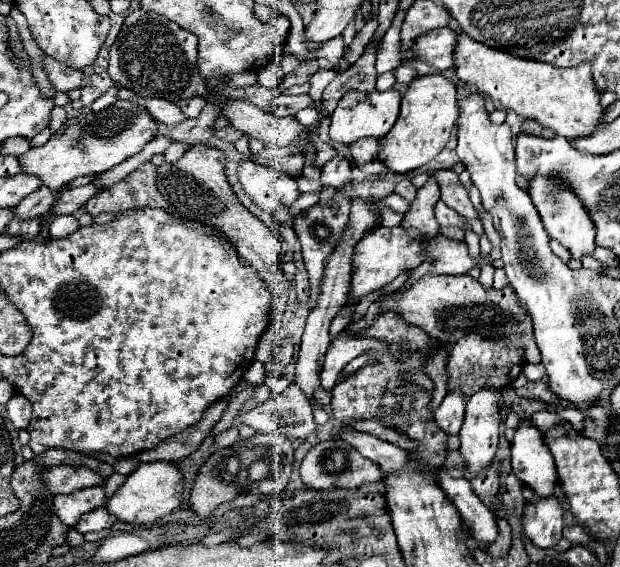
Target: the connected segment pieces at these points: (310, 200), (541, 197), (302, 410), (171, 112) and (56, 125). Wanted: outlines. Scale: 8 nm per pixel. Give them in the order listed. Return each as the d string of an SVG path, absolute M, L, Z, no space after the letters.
M302 193L297 199L297 202L291 206L292 218L298 216L301 210L307 210L319 201L319 194L316 193Z
M535 176L529 182L529 194L531 200L543 220L543 226L547 230L547 234L555 240L559 240L567 250L571 250L573 258L581 258L583 254L591 254L595 250L595 228L591 218L587 216L587 210L583 208L583 204L563 186L555 186L555 182L543 176Z
M293 382L281 394L257 404L253 410L239 414L237 424L247 424L257 432L279 432L289 438L307 438L315 432L311 400Z
M119 88L119 98L121 100L135 100L135 104L143 104L143 108L147 108L147 112L151 112L153 120L157 122L163 122L163 124L175 124L175 122L181 122L185 120L183 112L169 100L163 100L163 98L145 98L145 96L139 96L137 92L129 92L127 88Z
M53 108L51 110L51 132L55 134L55 132L59 132L59 128L63 126L63 122L65 122L65 118L67 118L67 114L65 114L65 110L63 108Z

